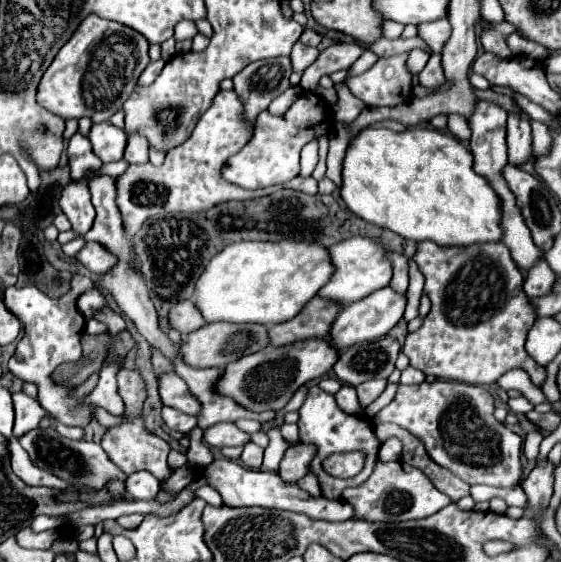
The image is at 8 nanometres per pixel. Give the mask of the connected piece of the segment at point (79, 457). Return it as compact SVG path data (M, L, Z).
M52 427L50 429L32 429L28 431L24 437L20 437L20 445L26 449L26 453L30 455L32 463L44 471L50 471L52 475L66 479L70 485L84 485L84 487L92 487L92 489L102 489L106 487L106 483L118 479L118 481L126 481L126 473L116 467L106 451L98 445L98 443L88 443L88 441L72 441L66 437L60 437Z

